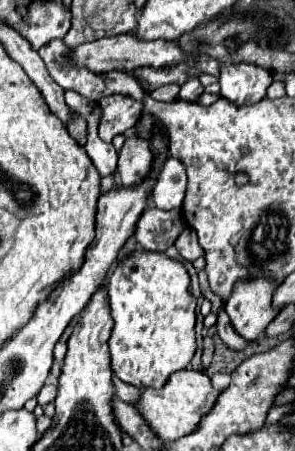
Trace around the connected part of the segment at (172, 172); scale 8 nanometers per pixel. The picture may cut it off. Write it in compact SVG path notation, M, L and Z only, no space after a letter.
M168 156L168 160L162 164L158 182L152 190L152 200L156 208L172 210L182 206L184 192L186 192L186 168L178 158Z

